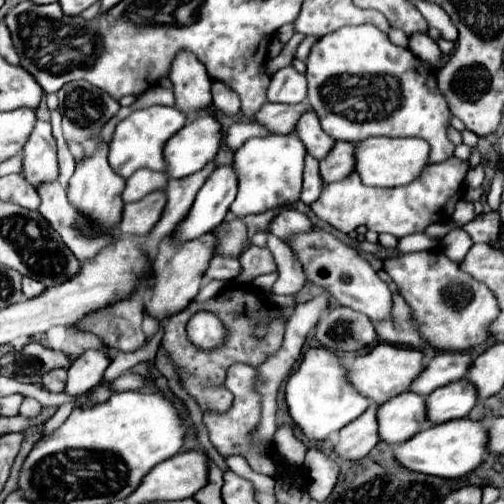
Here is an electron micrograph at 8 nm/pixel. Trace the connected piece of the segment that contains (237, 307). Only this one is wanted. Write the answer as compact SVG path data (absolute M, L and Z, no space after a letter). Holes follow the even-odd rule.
M242 285L242 287L222 291L220 295L208 299L206 303L190 303L184 311L172 315L166 321L162 347L168 351L174 367L178 369L178 373L184 381L184 387L192 393L192 397L198 401L202 411L228 411L228 407L232 405L232 395L224 387L224 377L226 377L226 371L230 365L234 365L234 363L262 365L274 351L278 351L278 347L282 343L282 335L284 335L284 323L282 321L278 323L278 319L274 319L274 323L268 323L270 331L264 339L256 339L252 335L256 321L260 321L264 315L266 315L266 305L256 295L254 285ZM200 311L214 313L226 329L226 339L218 349L204 351L204 349L198 349L194 343L184 343L186 323L192 315L196 315Z

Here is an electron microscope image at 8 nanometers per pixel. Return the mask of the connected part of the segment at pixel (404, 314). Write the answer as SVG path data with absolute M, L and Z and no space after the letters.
M400 293L392 295L392 319L382 321L382 325L374 323L374 329L378 331L378 337L386 343L392 345L406 345L414 349L432 349L416 331L412 317L410 317L410 307L402 299Z

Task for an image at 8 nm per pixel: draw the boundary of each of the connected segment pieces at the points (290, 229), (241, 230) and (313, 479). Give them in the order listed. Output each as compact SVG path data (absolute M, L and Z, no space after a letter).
M282 209L268 225L268 231L274 233L276 237L280 237L282 241L288 237L288 235L294 235L294 233L302 233L302 231L310 231L312 223L310 219L296 211L296 209Z
M242 221L222 223L218 227L218 255L238 257L242 245L246 243L246 225Z
M310 449L306 453L304 467L308 473L308 481L310 481L308 483L310 497L320 503L326 501L334 491L334 483L338 481L338 473L340 473L338 463L332 457Z

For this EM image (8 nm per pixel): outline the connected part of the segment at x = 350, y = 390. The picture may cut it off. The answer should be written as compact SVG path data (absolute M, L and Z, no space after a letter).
M312 347L304 353L298 369L288 377L286 403L294 423L312 441L324 441L370 407L370 399L364 399L364 395L348 383L348 369L342 359L324 347Z

